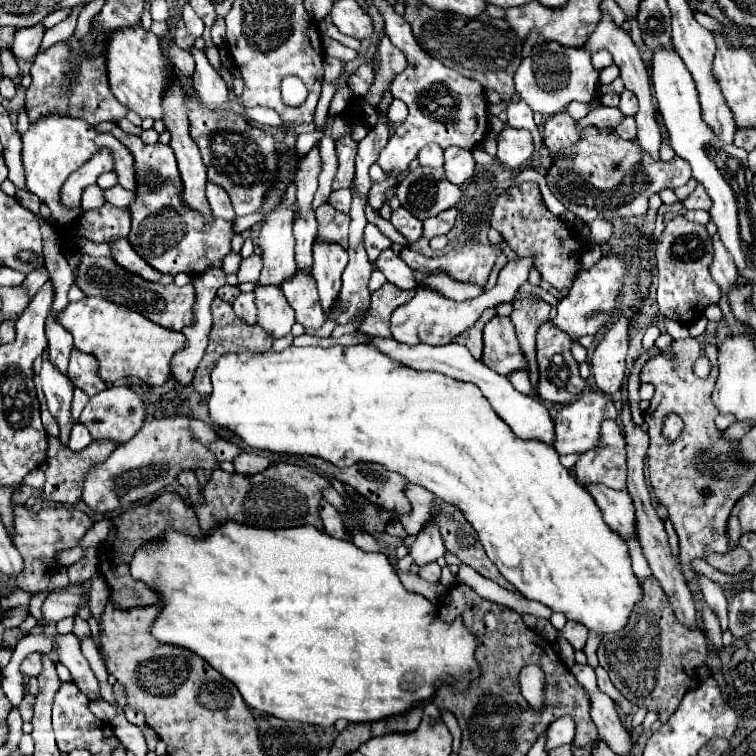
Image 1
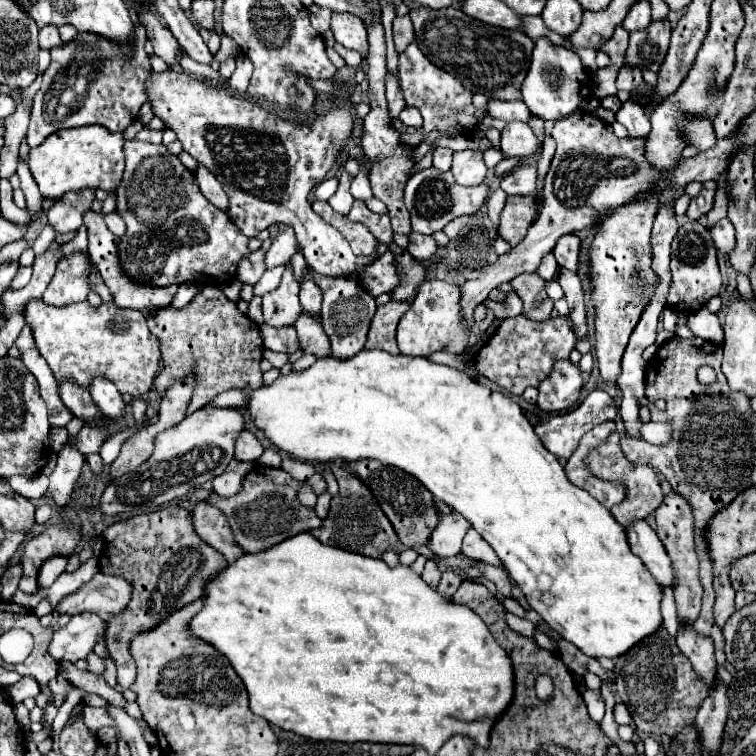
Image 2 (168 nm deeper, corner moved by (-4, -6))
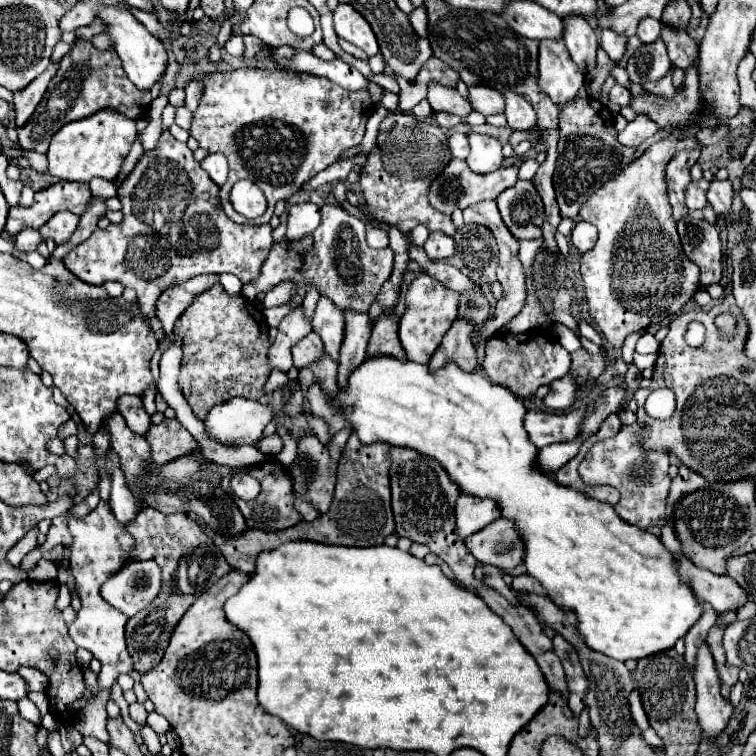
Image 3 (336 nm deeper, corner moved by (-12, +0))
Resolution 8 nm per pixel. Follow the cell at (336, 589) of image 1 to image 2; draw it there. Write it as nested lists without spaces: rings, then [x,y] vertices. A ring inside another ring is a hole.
[[[298,533],[296,537],[290,537],[268,551],[262,553],[246,553],[236,563],[230,563],[220,575],[216,575],[206,585],[204,595],[204,609],[192,619],[190,631],[212,643],[222,655],[228,657],[240,679],[244,681],[248,695],[250,695],[250,711],[268,719],[268,723],[292,731],[296,735],[302,735],[312,741],[340,741],[340,743],[396,743],[396,745],[418,745],[424,747],[430,755],[436,755],[438,749],[452,737],[452,735],[466,735],[480,747],[488,747],[488,735],[492,727],[486,727],[484,733],[468,733],[464,729],[460,731],[448,731],[444,727],[444,719],[436,719],[436,715],[446,715],[464,723],[480,721],[482,717],[490,719],[490,725],[494,725],[500,719],[500,713],[508,709],[508,703],[512,703],[514,697],[514,667],[508,657],[508,653],[494,641],[492,633],[484,625],[484,621],[466,605],[456,605],[432,587],[428,587],[420,575],[416,575],[406,565],[388,567],[382,559],[364,557],[358,553],[350,553],[338,547],[328,547],[316,541],[310,533]]]

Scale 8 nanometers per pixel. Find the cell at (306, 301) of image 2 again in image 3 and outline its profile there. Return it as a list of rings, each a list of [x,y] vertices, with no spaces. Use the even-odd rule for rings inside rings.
[[[326,297],[318,299],[318,305],[312,317],[312,331],[318,333],[320,339],[324,341],[326,353],[338,359],[340,343],[344,337],[344,319],[342,319],[342,311],[336,309],[336,305]]]

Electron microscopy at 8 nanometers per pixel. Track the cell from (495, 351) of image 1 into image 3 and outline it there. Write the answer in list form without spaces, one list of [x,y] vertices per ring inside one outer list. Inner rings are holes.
[[[526,331],[494,335],[486,343],[486,359],[482,367],[492,383],[504,385],[526,399],[532,397],[540,385],[550,385],[564,377],[570,371],[570,363],[570,353],[554,337],[544,337],[544,331]]]

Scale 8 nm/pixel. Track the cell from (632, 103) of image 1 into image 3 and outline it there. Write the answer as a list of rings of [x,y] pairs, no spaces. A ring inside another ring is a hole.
[[[638,113],[630,123],[628,127],[618,133],[618,139],[620,143],[624,143],[626,147],[640,147],[642,141],[646,141],[648,137],[652,137],[654,133],[658,131],[658,125],[652,123],[652,119],[644,113]]]

